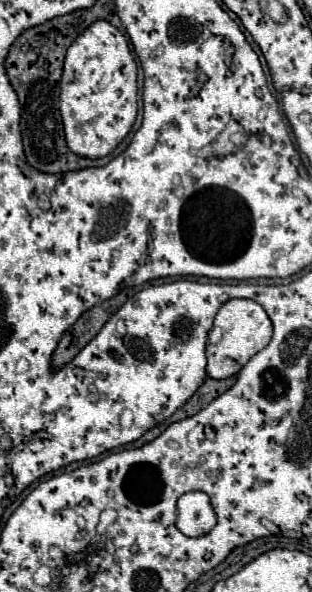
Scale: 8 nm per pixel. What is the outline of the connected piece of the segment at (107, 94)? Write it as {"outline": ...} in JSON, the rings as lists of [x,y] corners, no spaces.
{"outline":[[[94,22],[70,46],[60,80],[60,114],[70,150],[84,158],[108,156],[130,132],[138,114],[138,66],[124,34],[110,22]]]}

